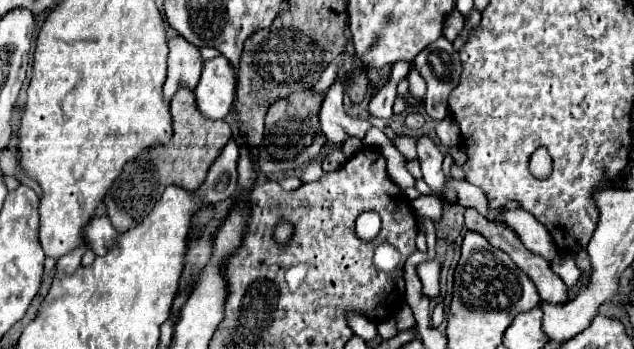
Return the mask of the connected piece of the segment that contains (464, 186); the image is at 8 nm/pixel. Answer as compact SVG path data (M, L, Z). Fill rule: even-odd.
M450 179L446 185L454 187L458 191L458 203L462 207L472 207L476 209L478 213L488 213L488 203L484 199L484 193L476 187L472 187L468 181L456 181L456 179Z

